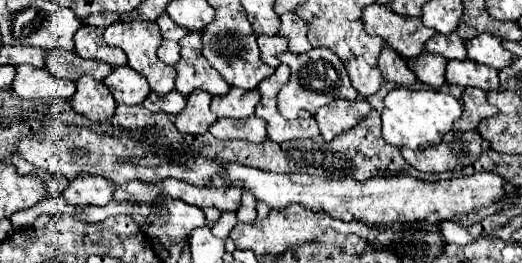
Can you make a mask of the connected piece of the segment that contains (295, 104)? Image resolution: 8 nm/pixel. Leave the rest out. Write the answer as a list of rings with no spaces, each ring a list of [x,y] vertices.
[[[310,49],[304,55],[286,51],[280,55],[280,63],[286,63],[292,71],[288,85],[284,85],[284,89],[280,91],[280,97],[278,97],[280,113],[284,113],[284,117],[288,117],[288,119],[298,117],[300,109],[304,109],[308,113],[316,113],[316,109],[320,109],[322,105],[328,105],[336,97],[346,97],[350,101],[358,97],[340,57],[330,49]]]

